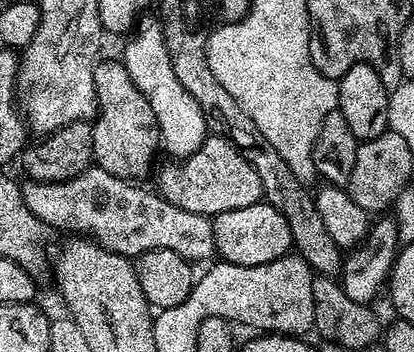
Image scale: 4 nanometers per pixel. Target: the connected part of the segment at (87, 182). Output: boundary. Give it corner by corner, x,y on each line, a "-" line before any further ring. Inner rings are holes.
91,165
84,173
72,177
63,183
35,183
26,181
21,184
22,196
32,209
32,213
39,221
46,224
47,228
63,227
66,233
81,233
89,237
101,247
107,247
118,255
137,257
152,249
172,249
172,253
180,253
180,257
191,261
206,259
215,254
214,225
209,215
188,213
188,209
180,209
162,198
161,194
153,190
145,191
138,187
137,182
122,179
119,175
108,173
104,168

